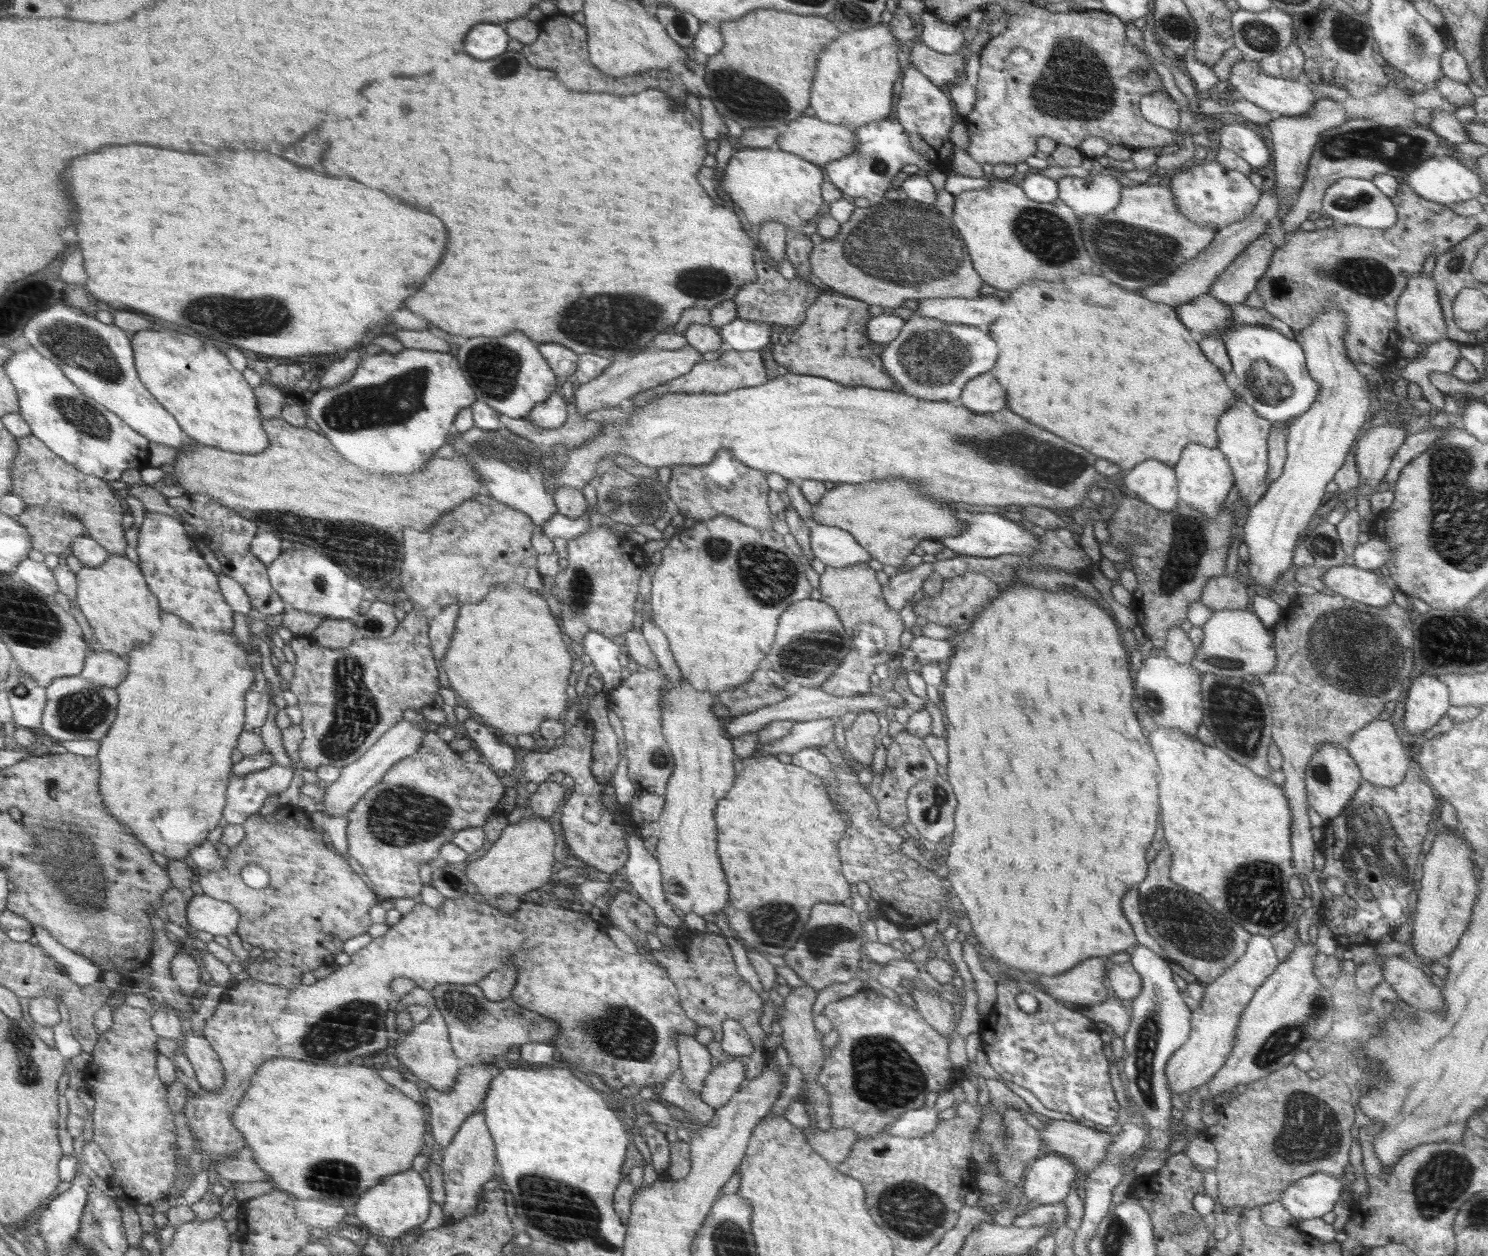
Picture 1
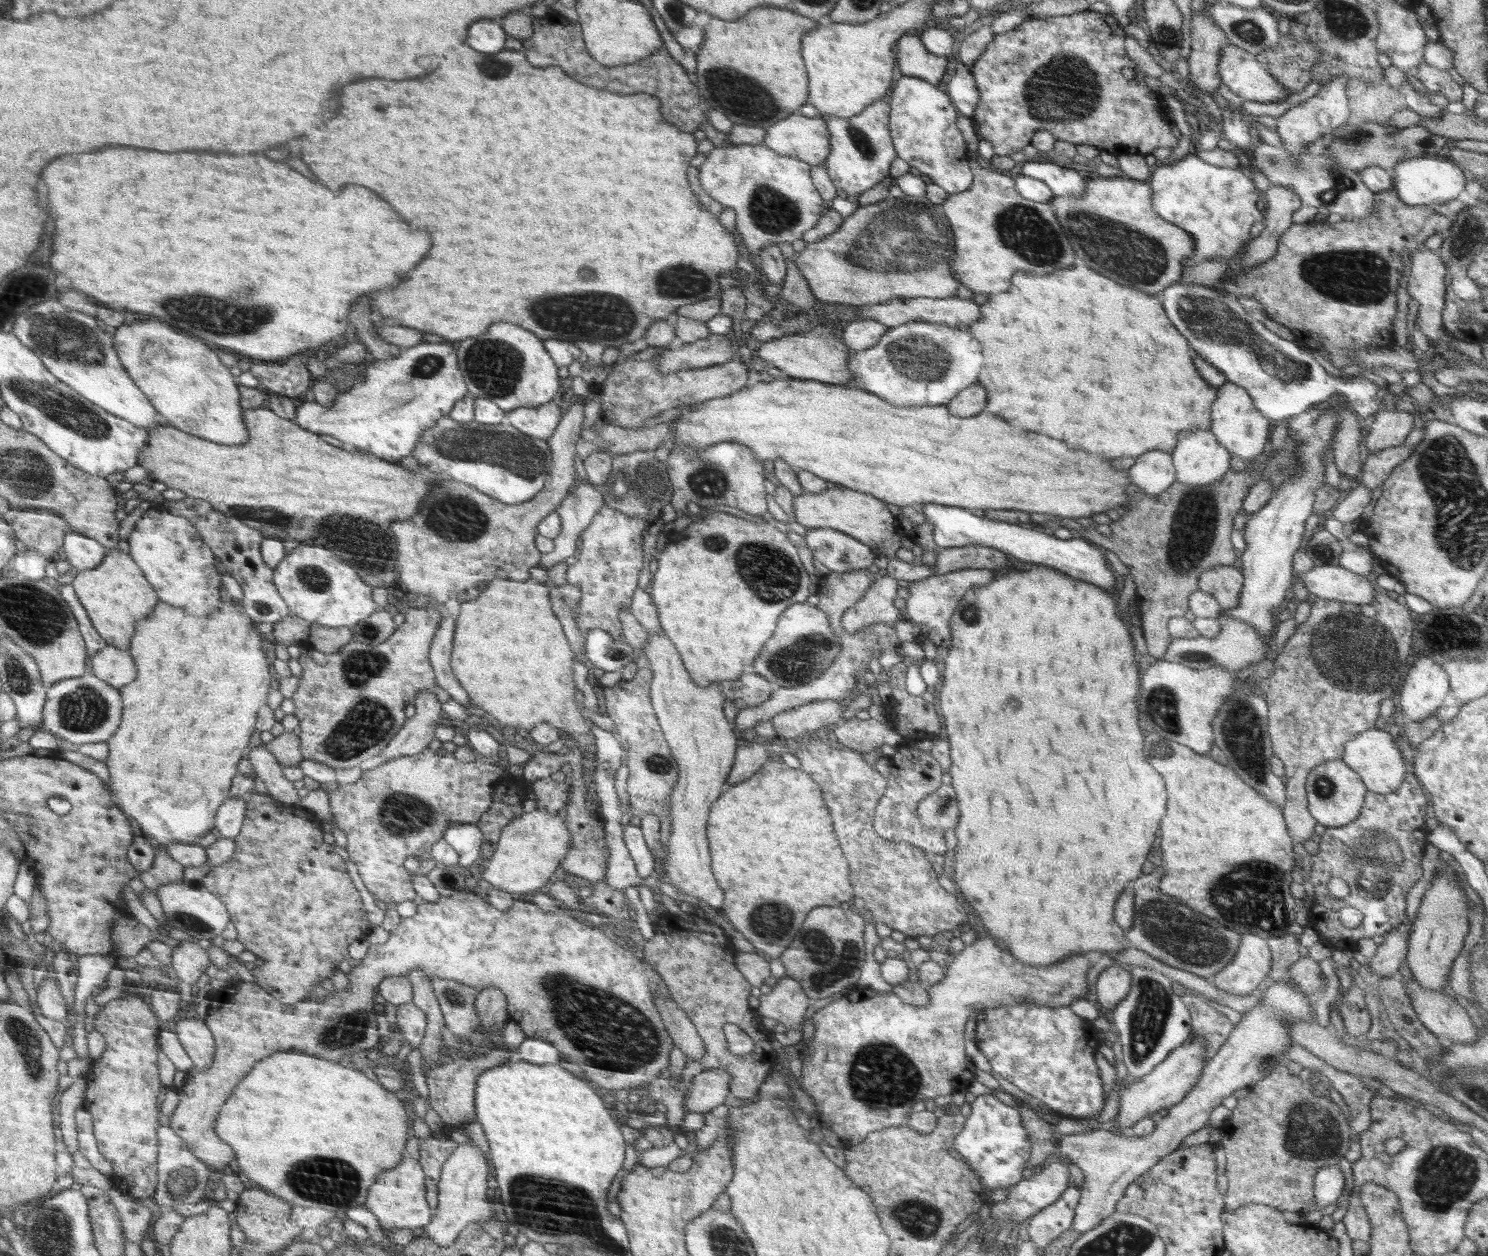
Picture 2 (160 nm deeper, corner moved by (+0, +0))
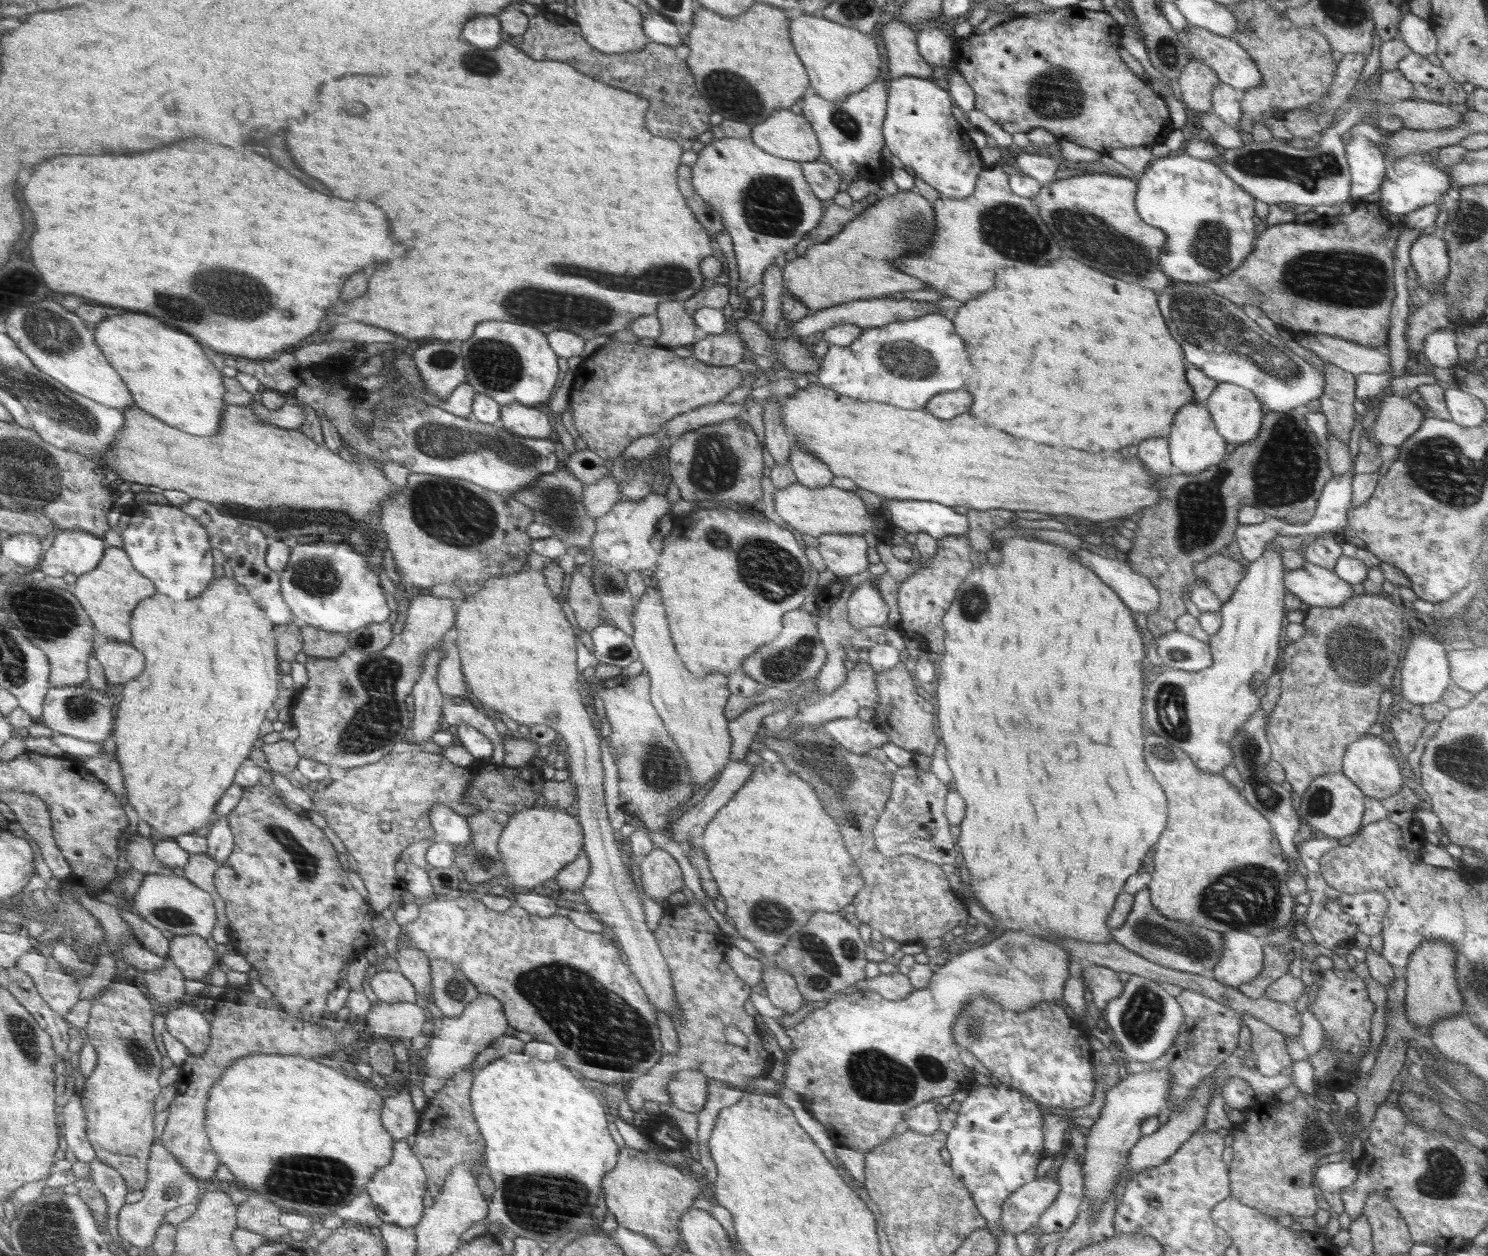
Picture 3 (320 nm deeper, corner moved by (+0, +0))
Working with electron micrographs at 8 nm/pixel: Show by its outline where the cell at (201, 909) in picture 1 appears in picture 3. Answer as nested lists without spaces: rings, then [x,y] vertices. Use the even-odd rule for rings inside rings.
[[[179,872],[147,875],[145,883],[134,897],[135,906],[132,910],[143,916],[150,924],[169,930],[176,936],[199,934],[208,939],[216,924],[216,910],[213,896],[208,894]]]

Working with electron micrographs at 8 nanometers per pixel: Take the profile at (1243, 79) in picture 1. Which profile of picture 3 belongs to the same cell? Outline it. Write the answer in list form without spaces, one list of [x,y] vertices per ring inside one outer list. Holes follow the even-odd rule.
[[[1188,25],[1185,30],[1178,32],[1179,38],[1183,41],[1187,52],[1192,59],[1203,62],[1209,66],[1218,75],[1219,80],[1232,86],[1239,92],[1254,90],[1256,86],[1262,84],[1262,78],[1257,64],[1251,59],[1251,56],[1232,38],[1214,34],[1209,30]]]

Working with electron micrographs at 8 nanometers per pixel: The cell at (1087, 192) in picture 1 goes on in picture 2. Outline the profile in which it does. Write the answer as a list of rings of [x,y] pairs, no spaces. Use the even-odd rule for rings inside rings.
[[[1053,157],[1044,161],[1025,161],[1021,174],[1046,183],[1055,196],[1079,197],[1085,193],[1086,181],[1078,171],[1056,165]]]

